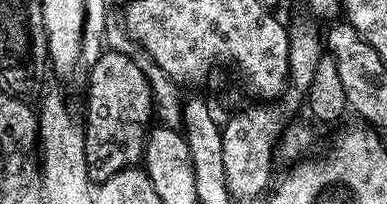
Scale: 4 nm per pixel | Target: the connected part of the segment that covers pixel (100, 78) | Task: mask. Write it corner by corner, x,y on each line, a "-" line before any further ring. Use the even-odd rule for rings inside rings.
105,50
97,62
89,65
87,76
87,124
83,128
85,142
85,162
87,172
96,185
104,184
113,174
122,168
138,165
143,158
143,148
147,145
147,133
153,124
155,112
154,98
151,96
150,84
142,72
138,59
125,53

